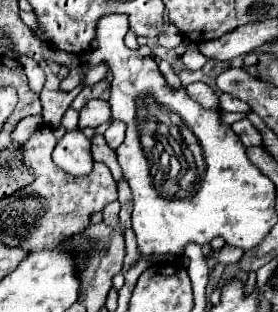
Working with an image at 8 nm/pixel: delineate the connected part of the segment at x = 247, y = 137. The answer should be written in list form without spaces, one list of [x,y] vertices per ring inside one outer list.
[[[247,118],[235,122],[231,125],[231,128],[246,147],[260,146],[262,144],[261,135]]]

